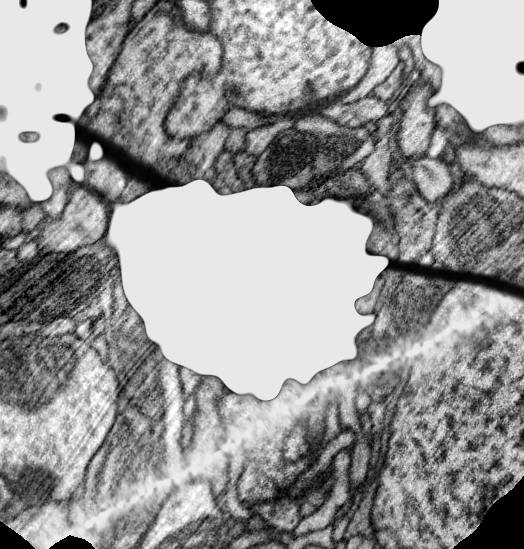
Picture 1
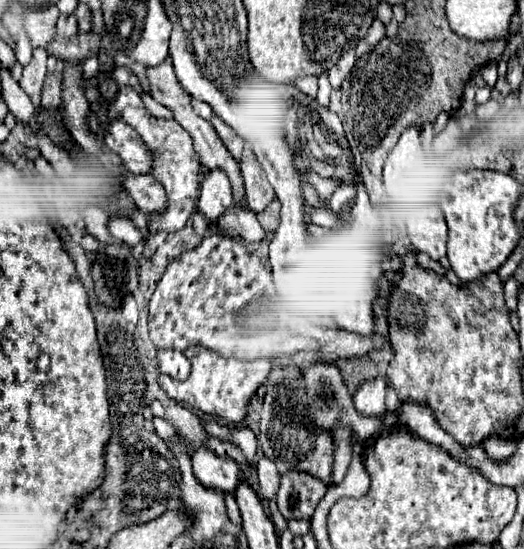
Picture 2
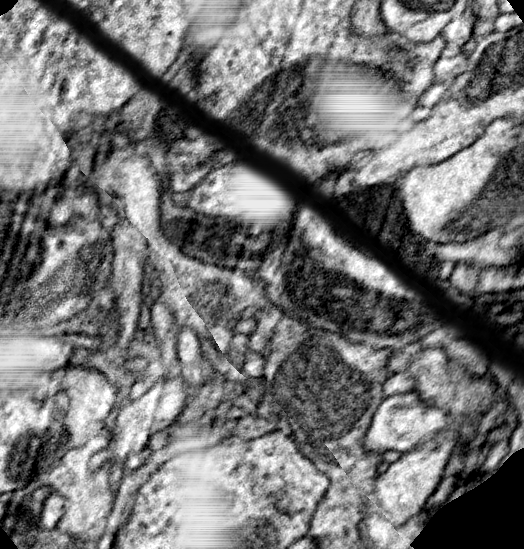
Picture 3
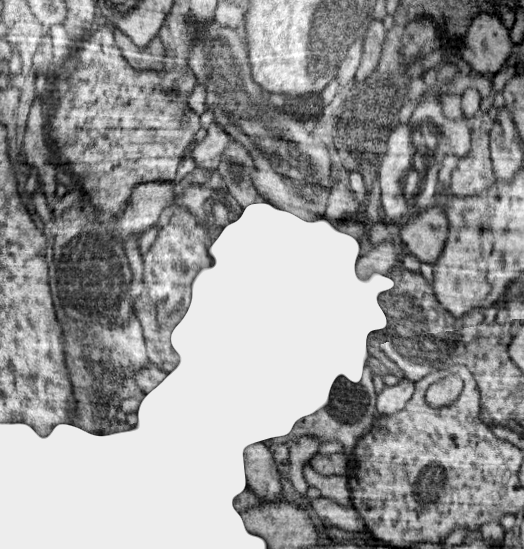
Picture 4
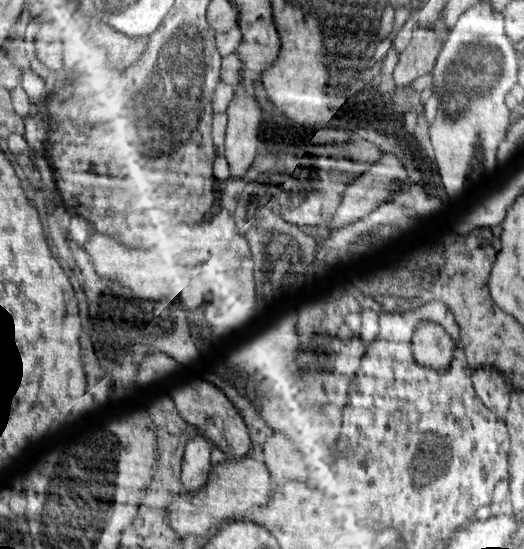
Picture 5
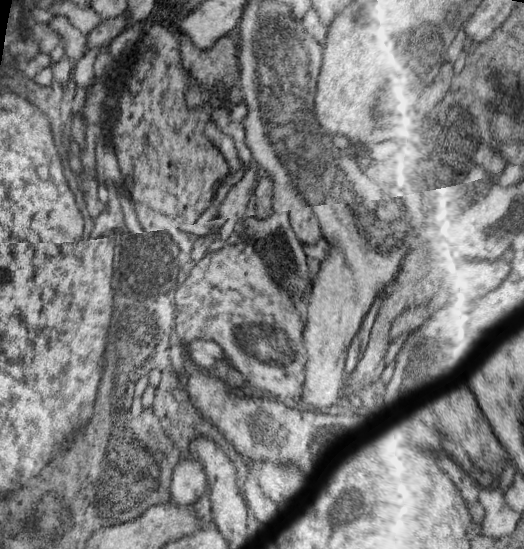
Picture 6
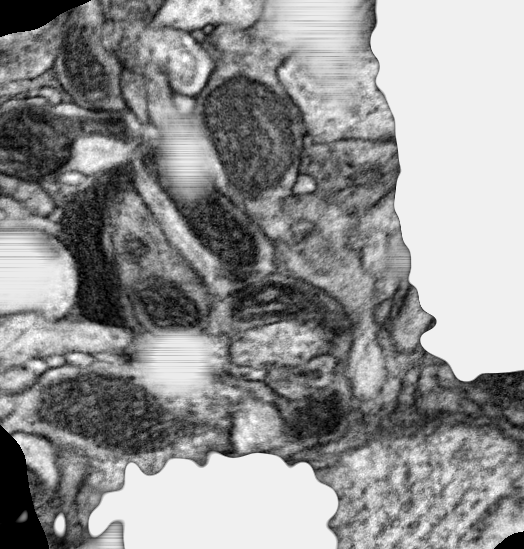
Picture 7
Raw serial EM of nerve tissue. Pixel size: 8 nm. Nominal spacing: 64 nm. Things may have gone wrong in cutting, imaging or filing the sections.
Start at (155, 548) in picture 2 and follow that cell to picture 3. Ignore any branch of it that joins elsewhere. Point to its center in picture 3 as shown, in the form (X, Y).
(92, 399)

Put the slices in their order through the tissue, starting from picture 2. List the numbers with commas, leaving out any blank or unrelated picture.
2, 1, 6, 4, 5, 7, 3

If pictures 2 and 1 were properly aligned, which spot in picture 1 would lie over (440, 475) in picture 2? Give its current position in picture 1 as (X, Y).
(254, 44)

